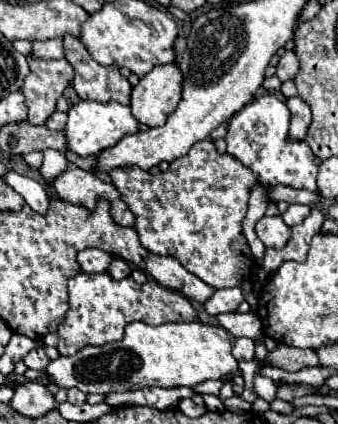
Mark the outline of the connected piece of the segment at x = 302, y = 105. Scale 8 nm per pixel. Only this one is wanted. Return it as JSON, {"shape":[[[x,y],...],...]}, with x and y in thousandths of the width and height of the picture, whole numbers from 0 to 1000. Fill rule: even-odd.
{"shape":[[[864,226],[846,236],[858,264],[864,264],[864,283],[858,283],[858,325],[870,330],[899,330],[905,311],[911,311],[911,297],[923,288],[923,264],[917,264],[917,250],[882,231],[882,226]]]}

